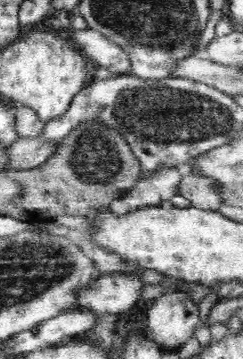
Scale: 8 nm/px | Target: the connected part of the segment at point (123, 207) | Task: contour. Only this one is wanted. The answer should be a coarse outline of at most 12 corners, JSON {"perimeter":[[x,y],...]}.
{"perimeter":[[162,167],[112,200],[103,210],[122,217],[168,204],[182,176]]}

